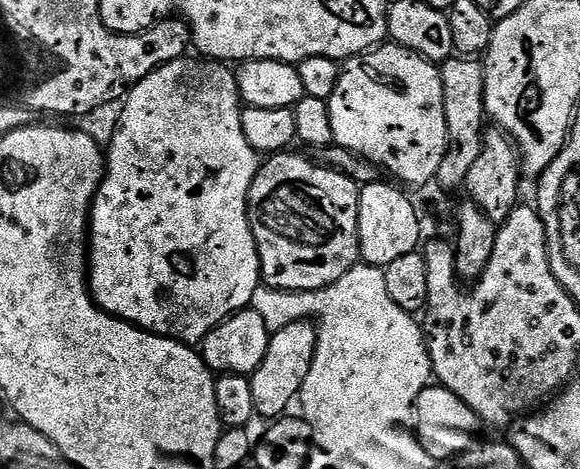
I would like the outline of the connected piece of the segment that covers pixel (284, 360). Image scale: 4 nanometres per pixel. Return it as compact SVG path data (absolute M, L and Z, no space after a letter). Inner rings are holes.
M313 320L293 321L288 327L280 327L273 330L268 343L268 351L256 367L256 371L249 374L252 383L252 399L254 411L259 418L277 419L287 412L290 404L299 400L304 379L308 379L308 371L314 362L316 355L316 343L318 342L318 327Z

